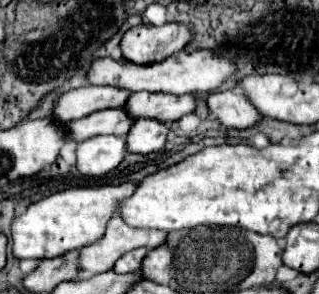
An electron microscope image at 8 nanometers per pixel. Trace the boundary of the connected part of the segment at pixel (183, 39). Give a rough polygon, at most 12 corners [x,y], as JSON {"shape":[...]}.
{"shape":[[181,23],[139,25],[123,35],[127,61],[149,65],[185,49]]}

